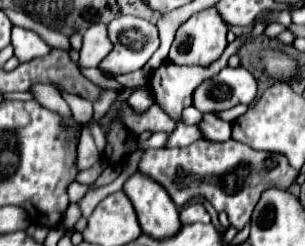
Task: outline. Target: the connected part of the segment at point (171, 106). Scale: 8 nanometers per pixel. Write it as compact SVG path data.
M266 22L258 23L254 27L251 35L236 38L228 44L224 53L222 53L222 57L220 57L220 61L218 61L218 63L212 63L212 65L206 67L206 69L204 69L204 67L176 65L176 63L172 63L170 59L164 61L164 63L160 63L160 67L158 67L152 75L148 75L148 87L150 87L150 93L152 93L152 97L154 97L154 103L158 103L158 105L162 107L162 111L164 111L172 121L178 123L178 121L182 119L182 111L192 105L192 95L194 95L194 91L196 91L206 79L210 79L210 77L214 77L216 73L220 73L220 71L228 65L228 59L230 59L241 46L262 34L267 26L268 23Z

